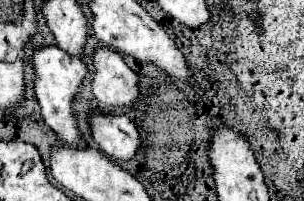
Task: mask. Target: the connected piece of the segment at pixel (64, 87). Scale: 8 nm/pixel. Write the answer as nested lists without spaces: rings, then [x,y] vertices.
[[[56,45],[34,47],[32,65],[34,65],[34,95],[36,95],[38,105],[42,109],[44,121],[58,133],[58,137],[64,143],[68,143],[72,147],[80,145],[80,131],[76,125],[76,117],[72,113],[72,99],[78,93],[78,87],[80,87],[84,75],[88,73],[86,65],[78,57],[64,53]]]

